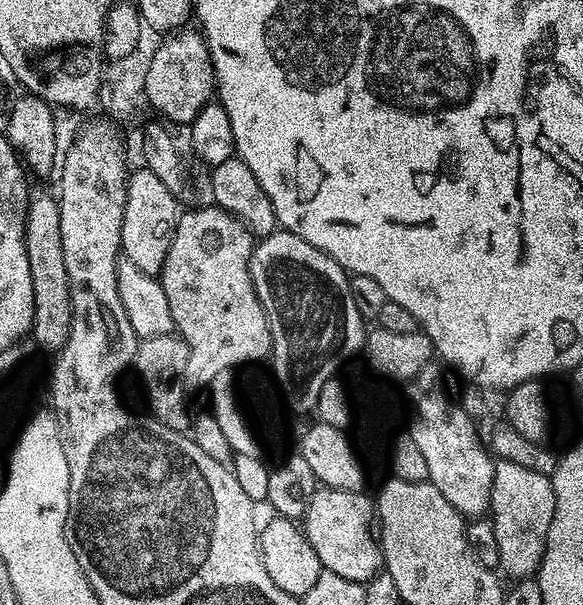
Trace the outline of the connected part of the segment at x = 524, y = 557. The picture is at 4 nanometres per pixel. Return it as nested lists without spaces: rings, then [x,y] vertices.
[[[497,461],[493,465],[493,484],[489,511],[495,525],[495,542],[499,544],[499,567],[510,575],[510,580],[528,579],[536,576],[541,558],[545,552],[547,533],[555,517],[555,493],[553,480],[543,473],[534,473],[524,465],[515,465],[515,461]]]

